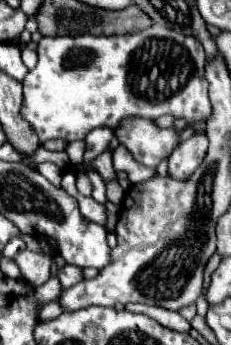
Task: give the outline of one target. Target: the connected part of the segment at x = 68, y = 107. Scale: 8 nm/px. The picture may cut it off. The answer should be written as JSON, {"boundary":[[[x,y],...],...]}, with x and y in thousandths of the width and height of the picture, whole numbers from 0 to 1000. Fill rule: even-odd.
{"boundary":[[[688,70],[550,104],[186,104],[160,157],[160,191],[100,232],[100,342],[134,354],[134,365],[160,377],[177,417],[229,400],[273,400],[290,412],[351,406],[403,371],[463,365],[481,377],[506,377],[550,342],[671,348],[714,330],[810,348],[810,359],[835,365],[844,383],[887,383],[896,348],[922,330],[922,307],[896,278],[905,243],[887,232],[879,133],[835,104],[792,104],[784,93],[706,81]]]}

